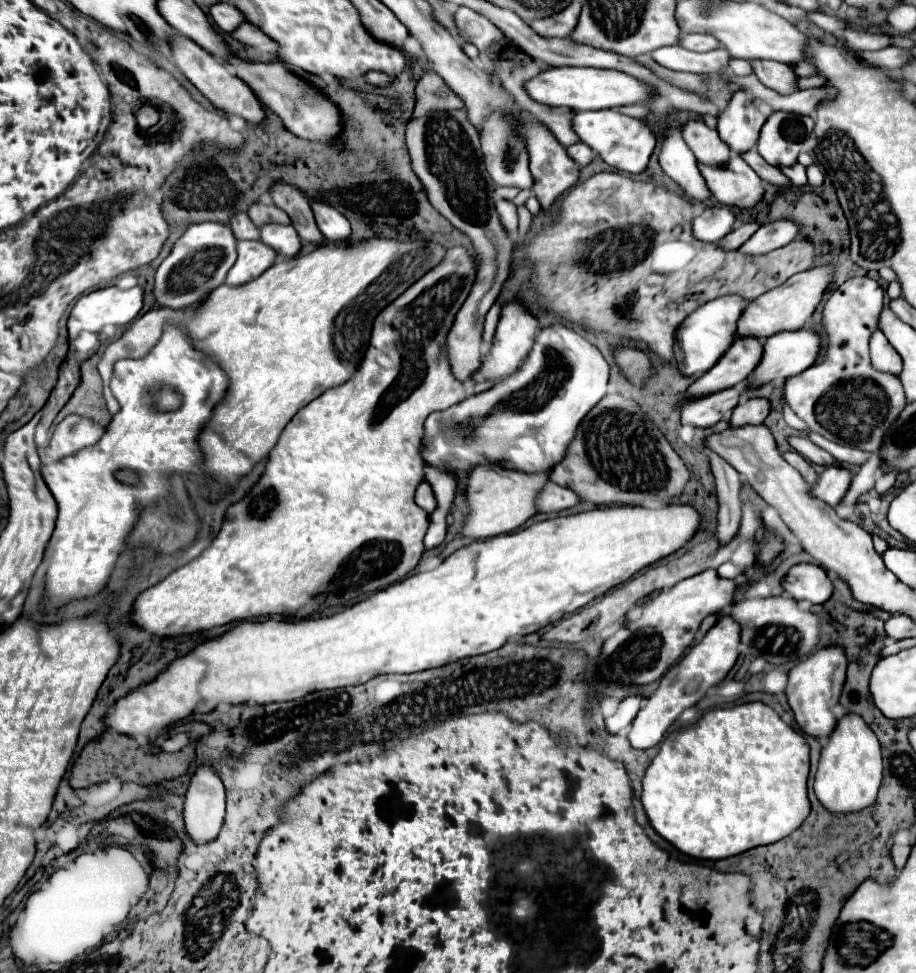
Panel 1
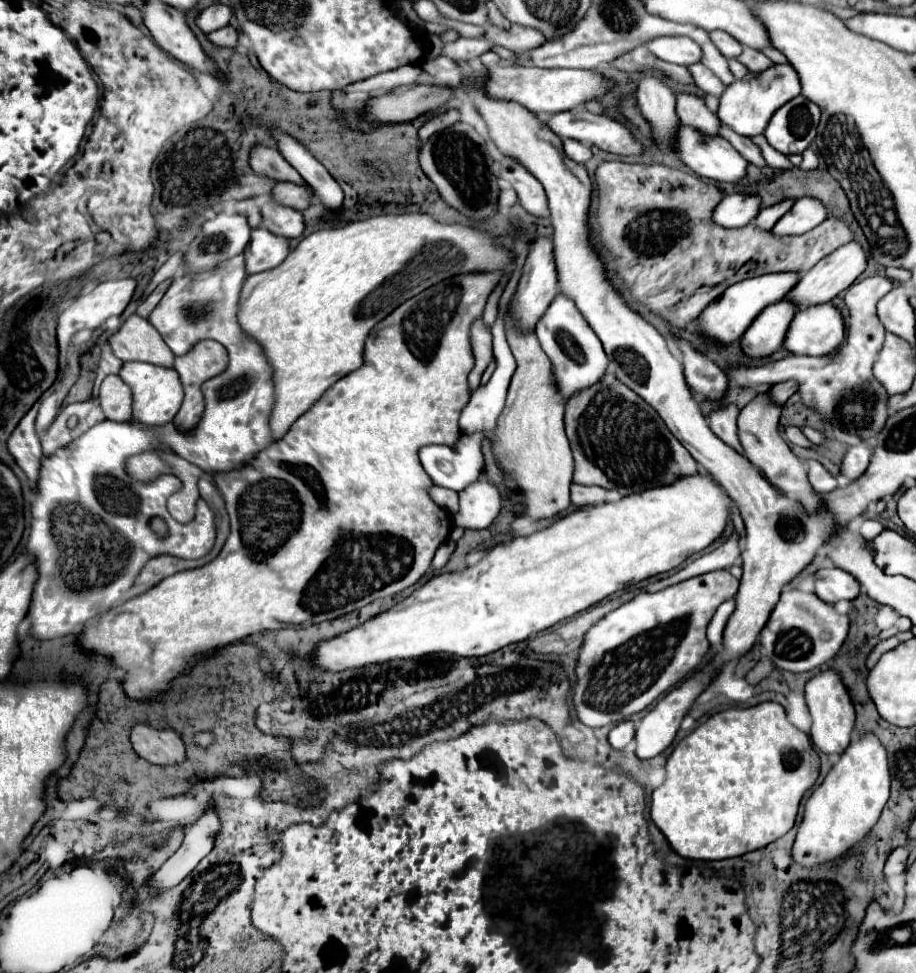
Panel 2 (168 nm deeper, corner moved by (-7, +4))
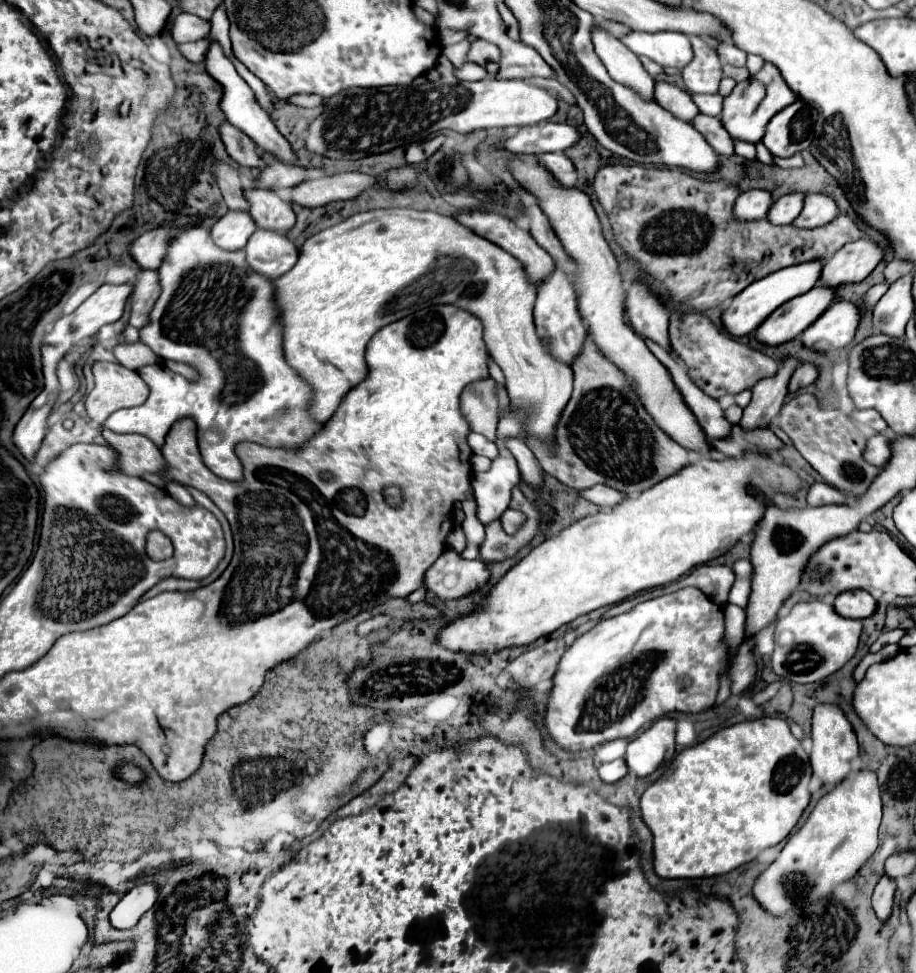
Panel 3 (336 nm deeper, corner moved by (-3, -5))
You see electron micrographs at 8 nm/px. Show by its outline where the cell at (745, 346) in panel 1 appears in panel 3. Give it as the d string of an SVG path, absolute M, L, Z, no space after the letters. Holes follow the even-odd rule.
M813 287L805 295L787 301L783 307L775 309L755 331L757 339L765 345L779 345L795 339L811 323L815 323L833 303L837 293L833 287Z

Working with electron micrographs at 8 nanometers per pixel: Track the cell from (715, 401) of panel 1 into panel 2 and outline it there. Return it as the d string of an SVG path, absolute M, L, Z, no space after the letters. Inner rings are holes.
M677 340L677 346L685 356L685 380L691 392L701 394L705 396L705 400L719 404L725 392L729 390L729 378L725 376L725 372L709 358L695 352L689 342Z

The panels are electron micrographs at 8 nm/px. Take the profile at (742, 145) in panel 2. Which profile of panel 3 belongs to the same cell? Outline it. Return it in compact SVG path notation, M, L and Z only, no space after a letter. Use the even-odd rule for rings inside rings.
M695 115L695 119L691 121L691 125L705 137L705 141L719 153L719 155L733 155L733 139L729 137L729 133L725 133L725 127L721 125L721 121L717 117L709 117L709 115Z

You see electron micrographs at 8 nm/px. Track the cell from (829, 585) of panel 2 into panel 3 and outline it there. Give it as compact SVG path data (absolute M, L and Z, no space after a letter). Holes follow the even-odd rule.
M849 591L841 593L835 599L837 613L849 619L867 619L877 611L877 599L867 591Z

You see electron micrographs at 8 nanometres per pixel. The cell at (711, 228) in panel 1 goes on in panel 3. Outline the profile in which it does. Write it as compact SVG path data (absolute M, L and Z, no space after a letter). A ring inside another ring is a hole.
M751 189L737 197L735 203L735 217L739 221L749 221L757 217L765 217L771 207L771 193L765 189Z

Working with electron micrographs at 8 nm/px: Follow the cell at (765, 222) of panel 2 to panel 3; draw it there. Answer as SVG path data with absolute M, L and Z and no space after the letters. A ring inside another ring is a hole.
M789 193L789 195L779 197L767 213L769 221L773 221L775 225L793 223L803 209L803 201L805 201L805 193Z

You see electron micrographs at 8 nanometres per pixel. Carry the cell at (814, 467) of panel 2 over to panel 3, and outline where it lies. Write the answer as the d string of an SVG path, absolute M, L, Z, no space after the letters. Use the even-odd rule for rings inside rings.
M813 483L813 487L809 489L809 495L807 495L807 503L811 507L847 505L847 497L841 491L837 491L835 487L827 485L827 483Z

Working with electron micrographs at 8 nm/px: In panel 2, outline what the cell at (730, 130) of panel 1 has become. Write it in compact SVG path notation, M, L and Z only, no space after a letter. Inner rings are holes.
M775 64L773 68L761 74L749 74L743 80L735 80L731 86L727 86L725 94L721 96L717 116L733 132L753 138L753 136L763 134L769 118L773 116L777 108L781 108L785 102L789 102L791 98L799 94L801 94L801 82L799 82L797 72L791 68L791 64Z

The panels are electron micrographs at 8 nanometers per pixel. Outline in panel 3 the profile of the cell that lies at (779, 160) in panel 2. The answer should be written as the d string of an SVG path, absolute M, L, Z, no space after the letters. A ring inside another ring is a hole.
M733 139L733 147L735 147L735 153L737 153L737 155L741 155L741 157L745 157L745 159L755 159L755 145L753 145L753 143Z

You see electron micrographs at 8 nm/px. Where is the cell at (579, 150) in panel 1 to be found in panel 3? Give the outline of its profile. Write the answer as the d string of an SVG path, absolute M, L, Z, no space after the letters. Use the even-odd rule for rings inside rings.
M543 153L537 155L537 161L565 187L573 187L577 181L577 173L575 167L571 163L569 157L565 157L563 153Z

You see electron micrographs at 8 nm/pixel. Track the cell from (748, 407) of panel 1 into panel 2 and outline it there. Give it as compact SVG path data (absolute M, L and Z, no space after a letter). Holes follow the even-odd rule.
M781 382L781 384L771 386L771 390L767 394L769 394L769 400L773 400L773 404L783 406L787 402L787 398L795 392L795 388L797 386L793 382Z

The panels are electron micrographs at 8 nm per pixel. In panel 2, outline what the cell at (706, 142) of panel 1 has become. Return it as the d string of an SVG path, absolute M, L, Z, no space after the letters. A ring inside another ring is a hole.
M677 94L677 116L683 124L695 128L705 136L719 136L721 120L705 106L703 98L697 98L693 94Z

